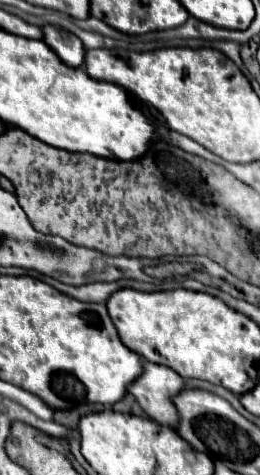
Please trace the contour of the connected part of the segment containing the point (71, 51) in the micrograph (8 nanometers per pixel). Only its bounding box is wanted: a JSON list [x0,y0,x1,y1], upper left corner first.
[43,25,87,67]

